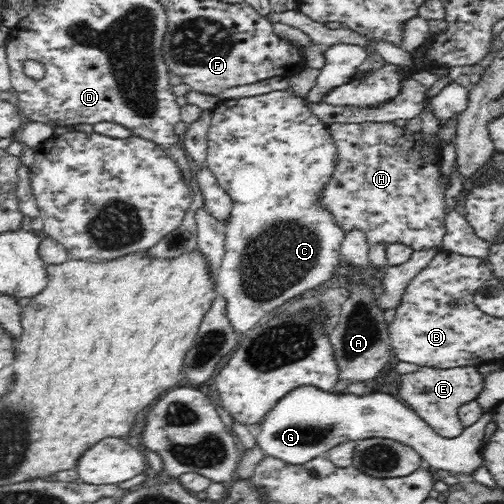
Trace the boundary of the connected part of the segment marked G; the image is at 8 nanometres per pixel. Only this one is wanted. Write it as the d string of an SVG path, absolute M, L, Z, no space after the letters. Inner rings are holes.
M298 386L280 398L264 417L255 434L257 445L266 457L274 457L289 465L303 465L341 442L361 441L367 438L388 438L413 448L432 469L446 470L452 474L471 474L484 465L482 448L484 430L492 421L491 413L467 426L456 438L444 438L411 407L400 403L392 394L373 390L367 395L320 390L315 386Z

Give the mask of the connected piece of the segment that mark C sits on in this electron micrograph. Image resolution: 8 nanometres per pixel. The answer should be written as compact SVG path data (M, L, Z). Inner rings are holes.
M289 90L266 92L260 95L248 96L238 99L223 99L212 112L212 122L208 130L207 167L217 178L219 185L232 199L232 212L230 218L224 222L225 227L225 254L217 271L215 289L226 302L226 315L232 323L236 333L244 333L262 322L274 308L280 308L285 302L298 297L322 282L326 282L338 271L342 261L340 259L340 244L344 241L346 233L340 229L333 216L319 204L321 190L325 188L334 172L337 159L337 148L329 133L328 125L324 124L315 114L312 114L310 103L306 97L298 97Z

